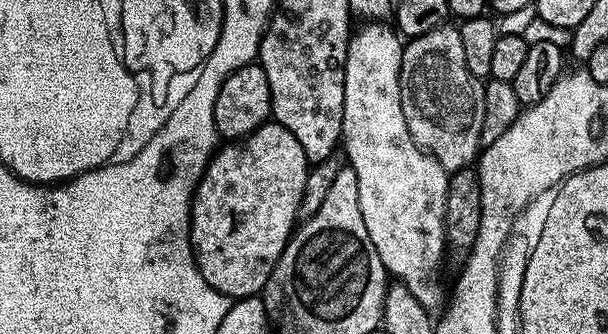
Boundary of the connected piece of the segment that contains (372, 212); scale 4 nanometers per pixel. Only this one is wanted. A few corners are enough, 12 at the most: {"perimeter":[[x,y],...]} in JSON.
{"perimeter":[[348,37],[342,152],[366,234],[427,312],[446,304],[449,173],[415,144],[405,45]]}

